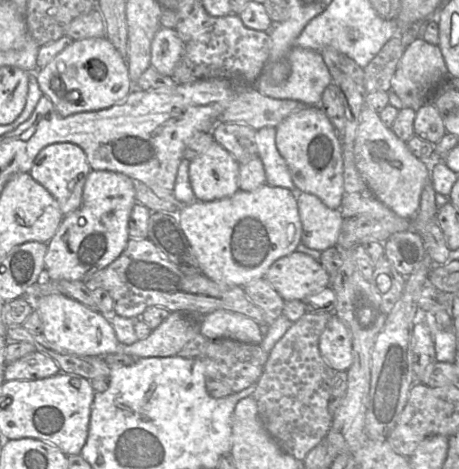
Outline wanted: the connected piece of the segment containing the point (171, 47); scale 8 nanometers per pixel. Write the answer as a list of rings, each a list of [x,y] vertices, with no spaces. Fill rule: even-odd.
[[[160,27],[151,43],[150,65],[160,74],[172,76],[183,55],[183,42],[175,28]]]

